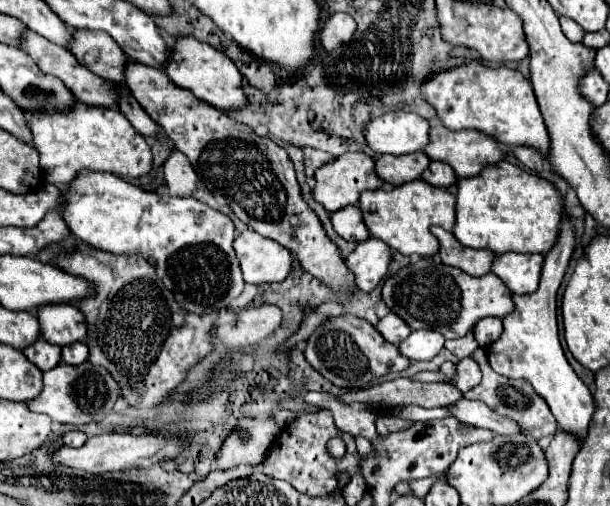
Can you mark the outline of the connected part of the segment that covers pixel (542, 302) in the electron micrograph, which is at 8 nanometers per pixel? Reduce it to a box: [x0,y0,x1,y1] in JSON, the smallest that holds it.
[487,219,593,443]

